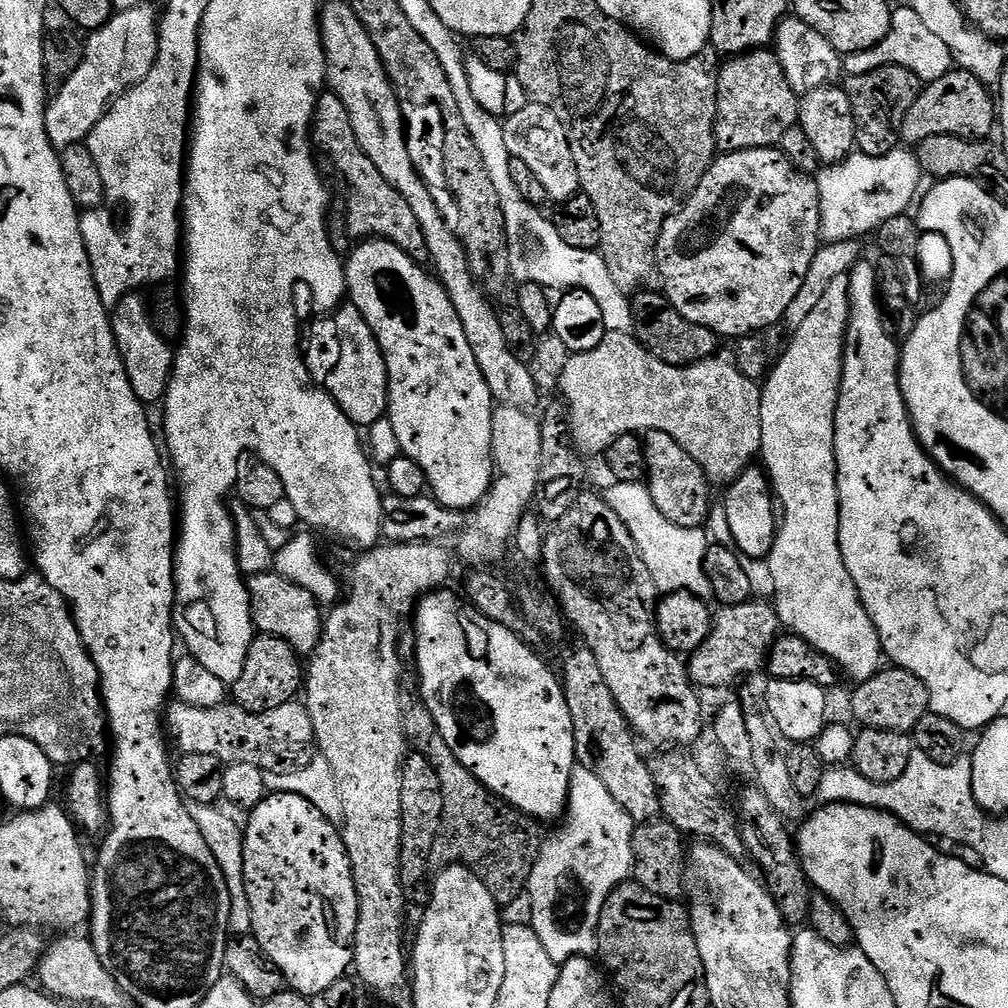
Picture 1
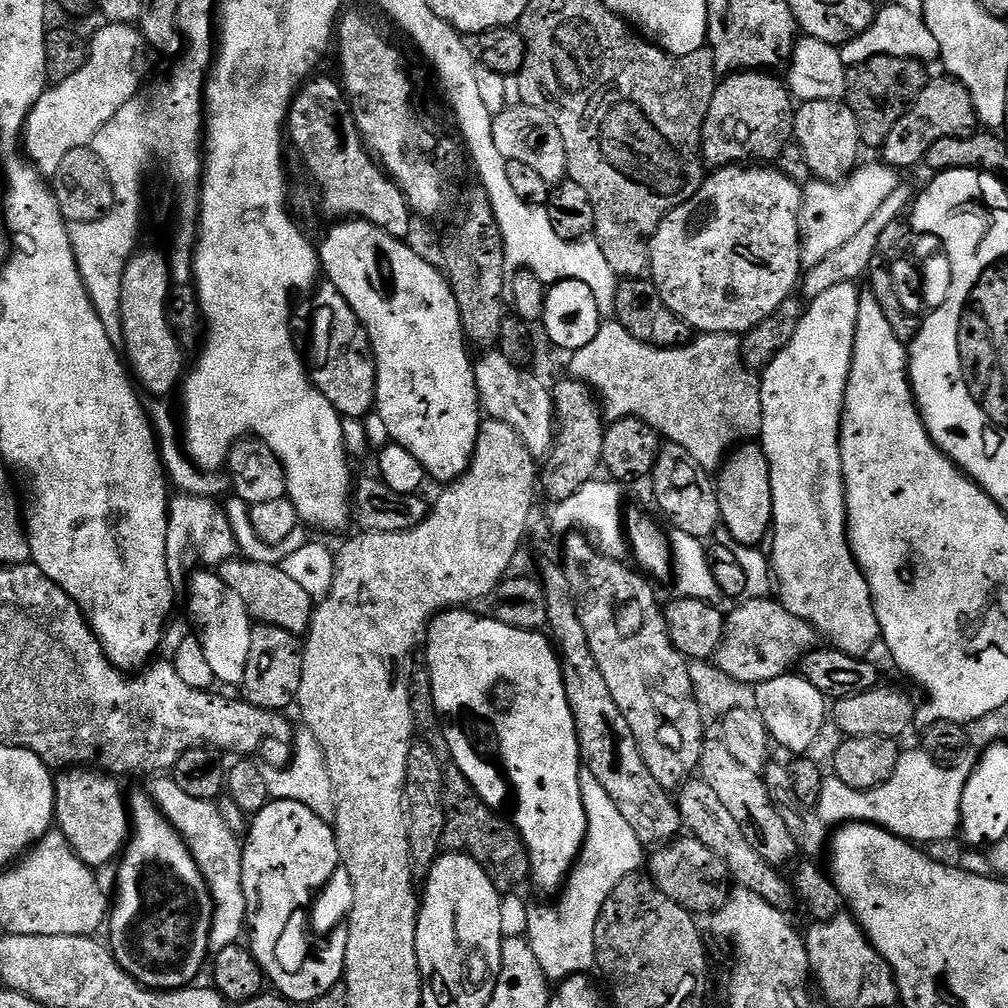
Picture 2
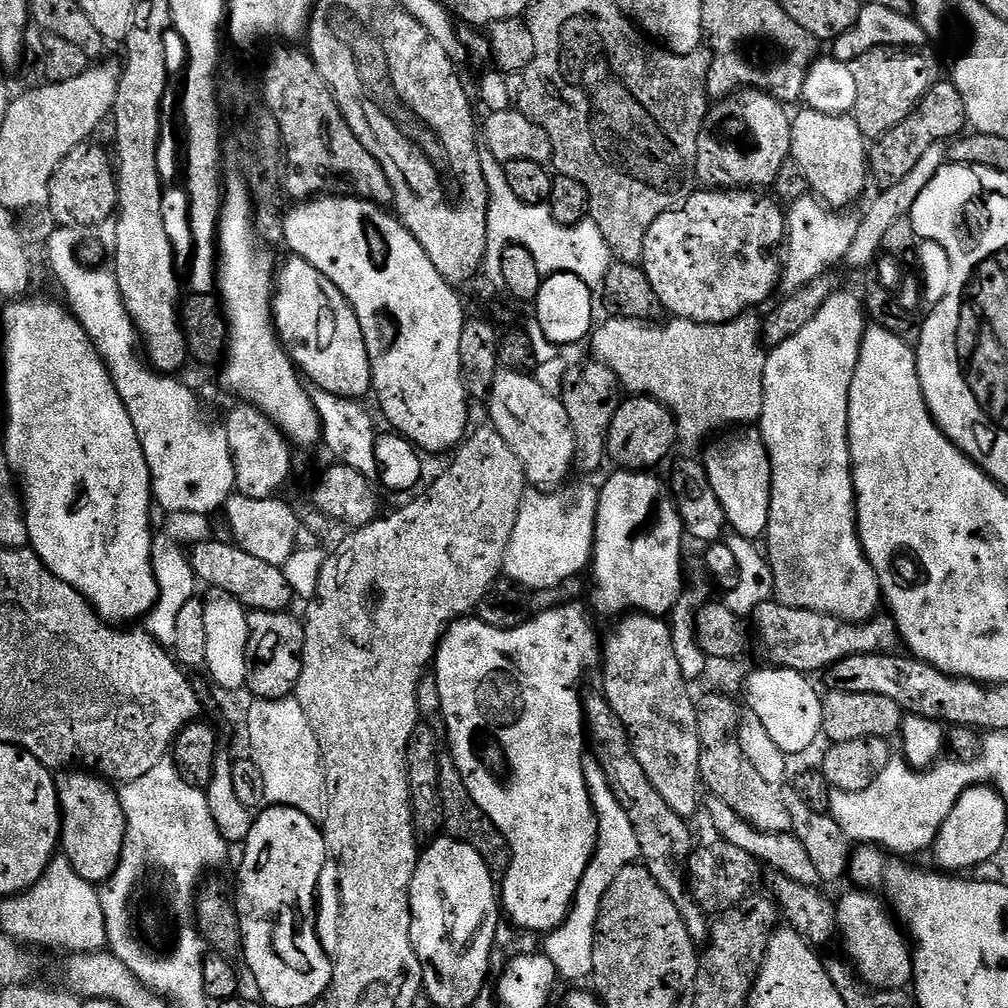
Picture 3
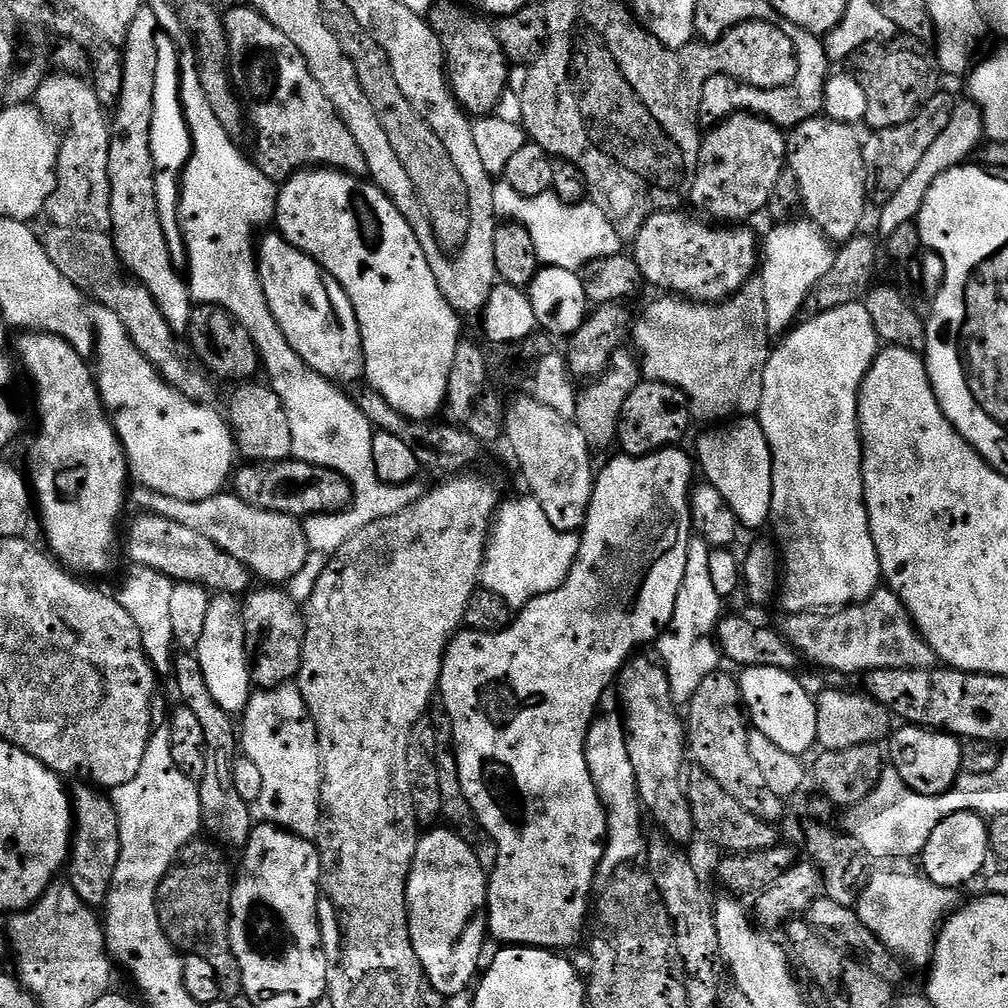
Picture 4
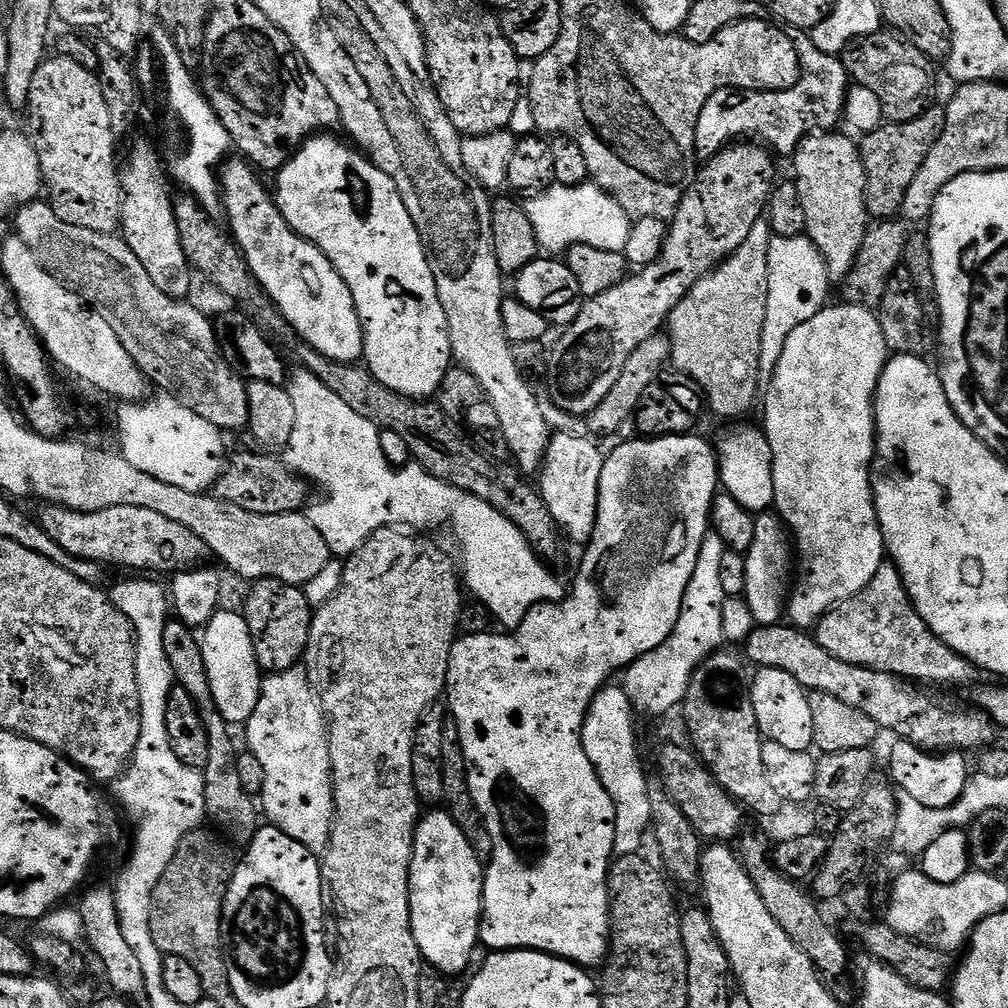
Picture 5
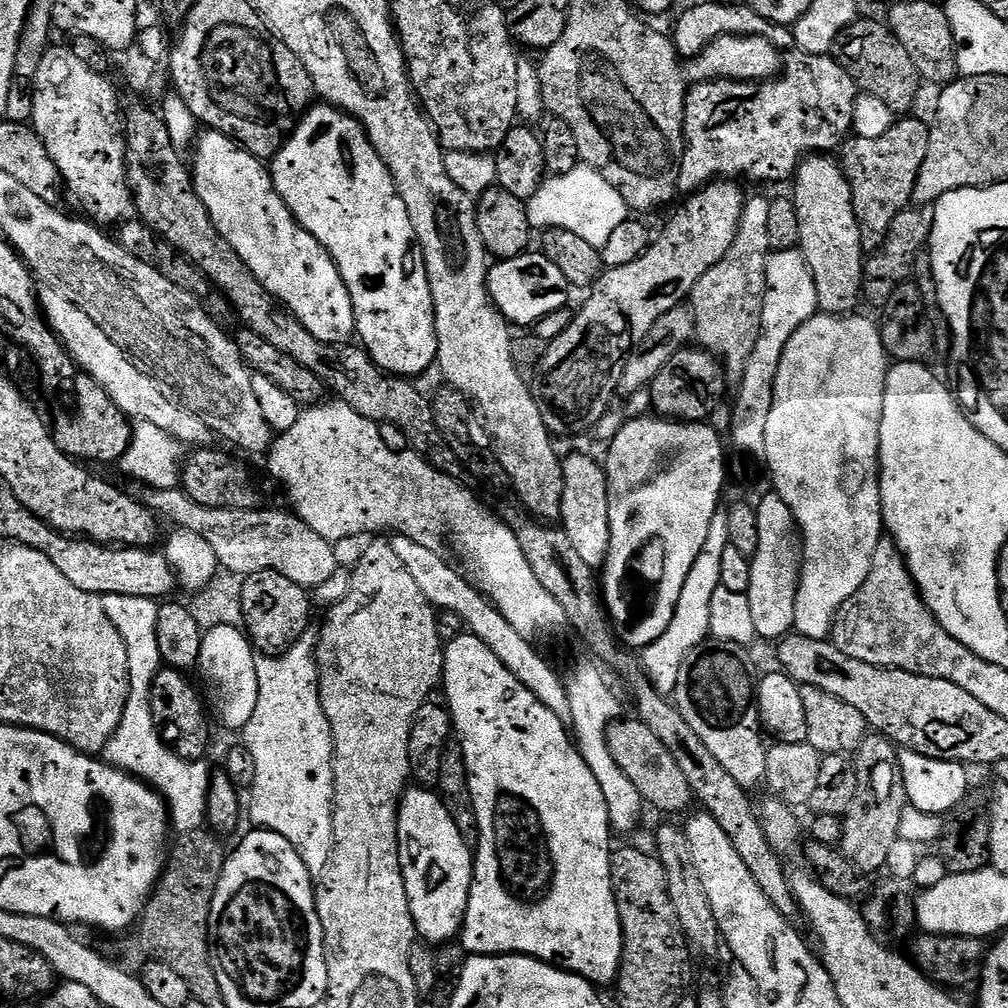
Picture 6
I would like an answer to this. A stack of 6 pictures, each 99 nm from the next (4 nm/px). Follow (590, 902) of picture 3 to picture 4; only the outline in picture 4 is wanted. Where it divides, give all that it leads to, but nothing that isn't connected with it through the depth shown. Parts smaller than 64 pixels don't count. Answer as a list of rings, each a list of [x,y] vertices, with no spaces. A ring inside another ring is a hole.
[[[597,715],[588,727],[586,738],[586,766],[590,766],[590,778],[598,790],[600,800],[608,815],[608,838],[604,842],[604,853],[600,859],[601,881],[607,882],[620,868],[631,865],[636,855],[646,848],[644,836],[645,813],[642,811],[640,795],[636,789],[634,766],[628,753],[628,733],[619,715]]]

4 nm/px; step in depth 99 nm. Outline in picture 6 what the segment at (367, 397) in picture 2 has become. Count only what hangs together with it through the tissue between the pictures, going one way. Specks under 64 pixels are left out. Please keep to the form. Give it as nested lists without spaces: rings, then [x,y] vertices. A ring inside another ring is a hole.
[[[211,130],[199,133],[192,154],[190,171],[198,198],[202,198],[202,206],[206,206],[206,214],[210,214],[210,222],[214,222],[218,234],[222,234],[222,238],[230,242],[238,258],[242,258],[242,262],[250,266],[254,278],[258,278],[258,282],[262,282],[262,286],[266,286],[270,294],[274,294],[285,308],[292,311],[298,322],[302,322],[302,326],[306,326],[306,330],[310,330],[310,334],[318,338],[318,342],[349,343],[356,336],[356,319],[352,299],[342,282],[340,271],[328,251],[296,221],[286,202],[282,202],[265,161],[250,154],[226,134]]]

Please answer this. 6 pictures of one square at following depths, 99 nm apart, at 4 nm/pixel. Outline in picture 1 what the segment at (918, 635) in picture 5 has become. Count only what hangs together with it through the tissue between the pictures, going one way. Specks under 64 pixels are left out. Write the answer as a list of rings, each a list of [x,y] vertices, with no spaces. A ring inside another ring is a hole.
[[[771,603],[729,604],[721,607],[713,615],[712,629],[706,642],[697,652],[691,653],[687,661],[688,678],[697,689],[717,688],[726,689],[727,684],[748,676],[765,667],[768,651],[776,637],[781,635],[782,625],[776,616],[775,607]],[[692,660],[692,661],[691,661]]]

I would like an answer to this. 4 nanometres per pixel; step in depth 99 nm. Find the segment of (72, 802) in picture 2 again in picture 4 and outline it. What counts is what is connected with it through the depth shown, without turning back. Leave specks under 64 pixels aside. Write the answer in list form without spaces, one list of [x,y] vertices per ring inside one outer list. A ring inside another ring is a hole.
[[[82,782],[75,786],[70,794],[74,819],[73,845],[70,849],[70,869],[74,876],[72,885],[84,902],[93,908],[100,908],[107,903],[121,853],[116,804],[93,785]]]

